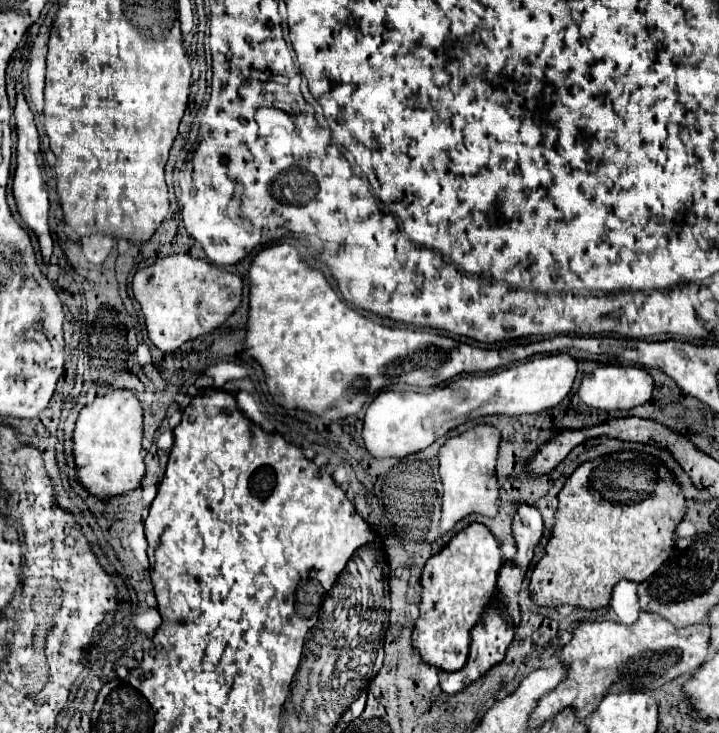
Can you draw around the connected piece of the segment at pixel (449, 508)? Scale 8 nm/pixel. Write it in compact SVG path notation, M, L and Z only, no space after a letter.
M477 424L463 434L449 438L437 452L439 476L443 482L443 516L441 534L449 532L469 514L495 516L499 502L499 484L495 476L495 458L501 444L501 432L491 424Z

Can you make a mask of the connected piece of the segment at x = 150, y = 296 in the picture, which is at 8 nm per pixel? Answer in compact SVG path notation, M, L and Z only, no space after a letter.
M175 254L139 270L133 276L133 296L141 304L149 340L161 352L175 352L181 344L219 328L239 306L243 280L223 268L187 254Z

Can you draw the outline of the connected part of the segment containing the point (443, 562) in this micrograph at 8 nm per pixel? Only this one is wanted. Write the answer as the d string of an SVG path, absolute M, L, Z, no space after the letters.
M471 524L461 530L439 554L431 556L421 574L419 620L411 634L413 648L425 664L453 672L467 662L469 632L479 614L489 604L489 596L501 568L501 550L493 534L483 524Z

